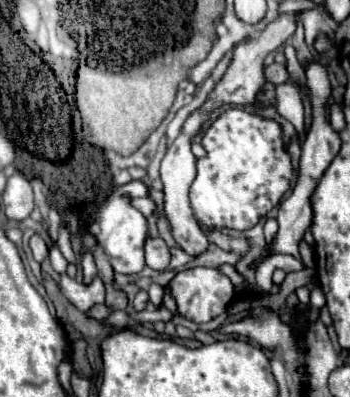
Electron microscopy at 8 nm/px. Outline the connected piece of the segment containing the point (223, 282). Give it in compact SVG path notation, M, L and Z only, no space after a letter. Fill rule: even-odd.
M195 267L195 269L187 269L175 275L175 279L169 283L169 289L177 301L179 313L195 323L207 323L213 317L217 317L219 313L225 313L227 305L231 303L235 289L229 277L221 275L217 269L207 269L207 267Z

